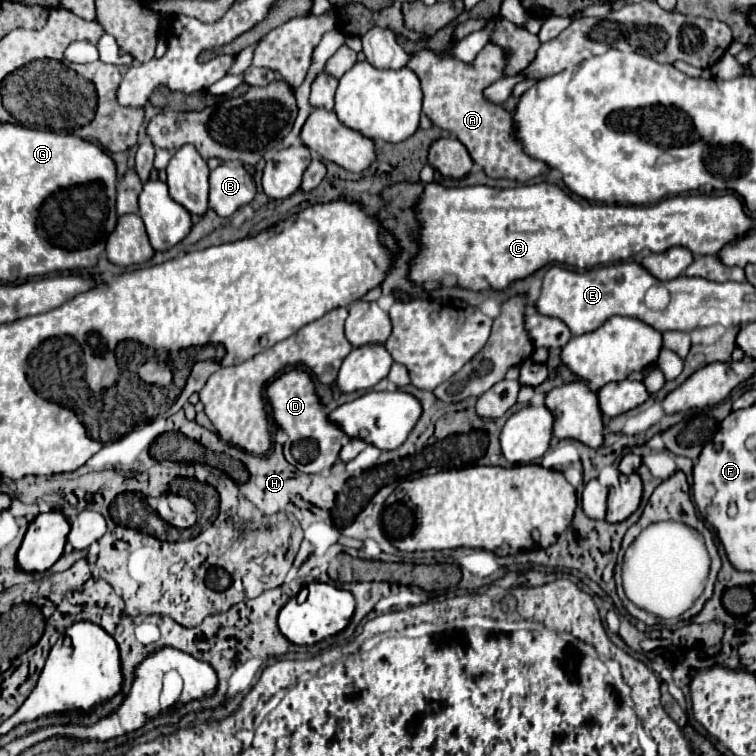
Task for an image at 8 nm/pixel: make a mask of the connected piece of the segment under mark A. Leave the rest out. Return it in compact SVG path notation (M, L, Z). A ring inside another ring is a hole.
M487 25L485 29L471 33L463 41L457 41L451 49L439 53L441 57L447 57L447 59L441 59L429 49L413 53L407 67L413 69L421 81L423 113L433 121L433 125L453 133L467 147L471 159L477 165L481 165L489 177L527 181L547 173L549 167L523 153L523 147L511 137L511 131L513 131L511 111L505 111L501 105L493 105L493 103L503 103L511 95L513 85L517 85L523 77L517 75L517 77L501 79L505 69L505 53L501 47L487 43L491 33L493 33L493 25ZM465 63L471 63L471 65L465 65ZM483 89L485 89L485 97L483 97Z

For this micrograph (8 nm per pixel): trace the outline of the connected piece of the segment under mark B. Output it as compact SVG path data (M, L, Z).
M223 163L209 175L209 207L219 217L233 215L239 207L251 203L255 197L255 181L241 167Z

